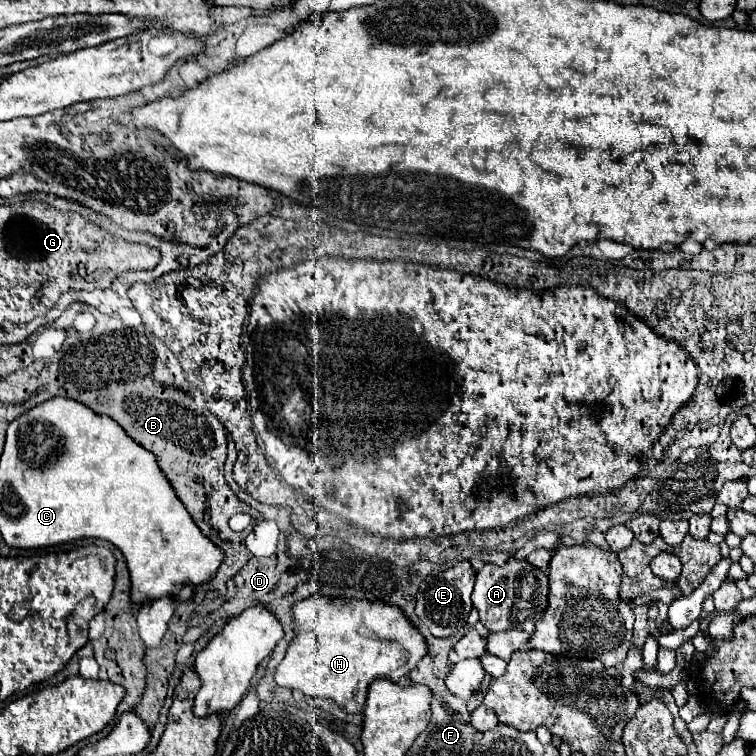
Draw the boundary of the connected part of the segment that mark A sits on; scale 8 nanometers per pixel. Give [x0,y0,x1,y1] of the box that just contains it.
[471,558,549,632]

